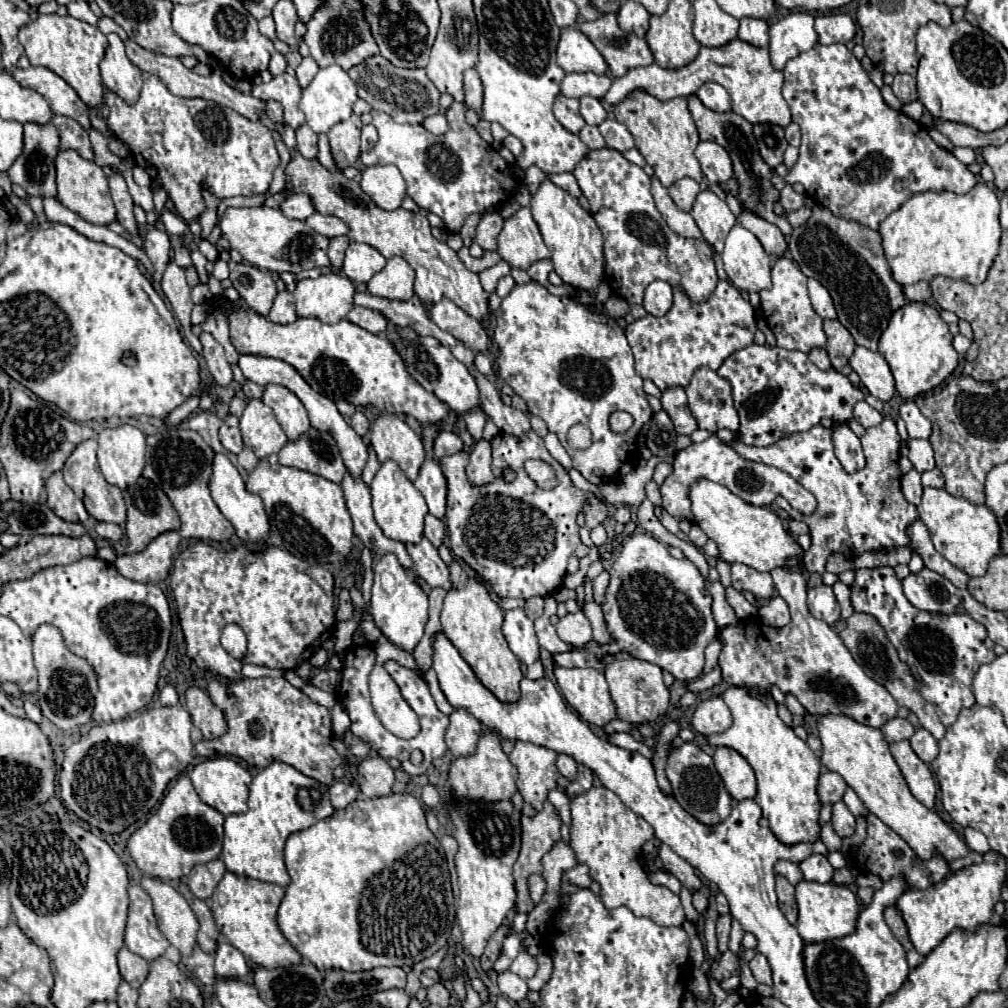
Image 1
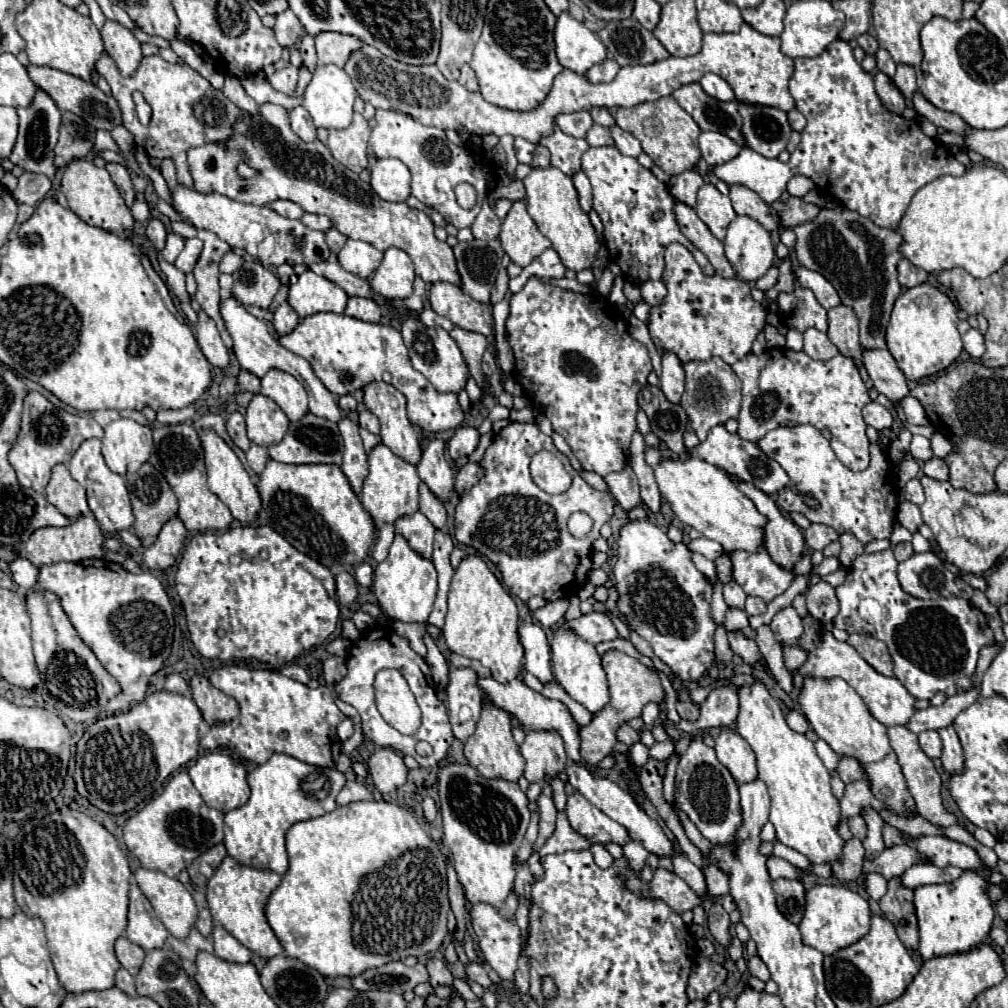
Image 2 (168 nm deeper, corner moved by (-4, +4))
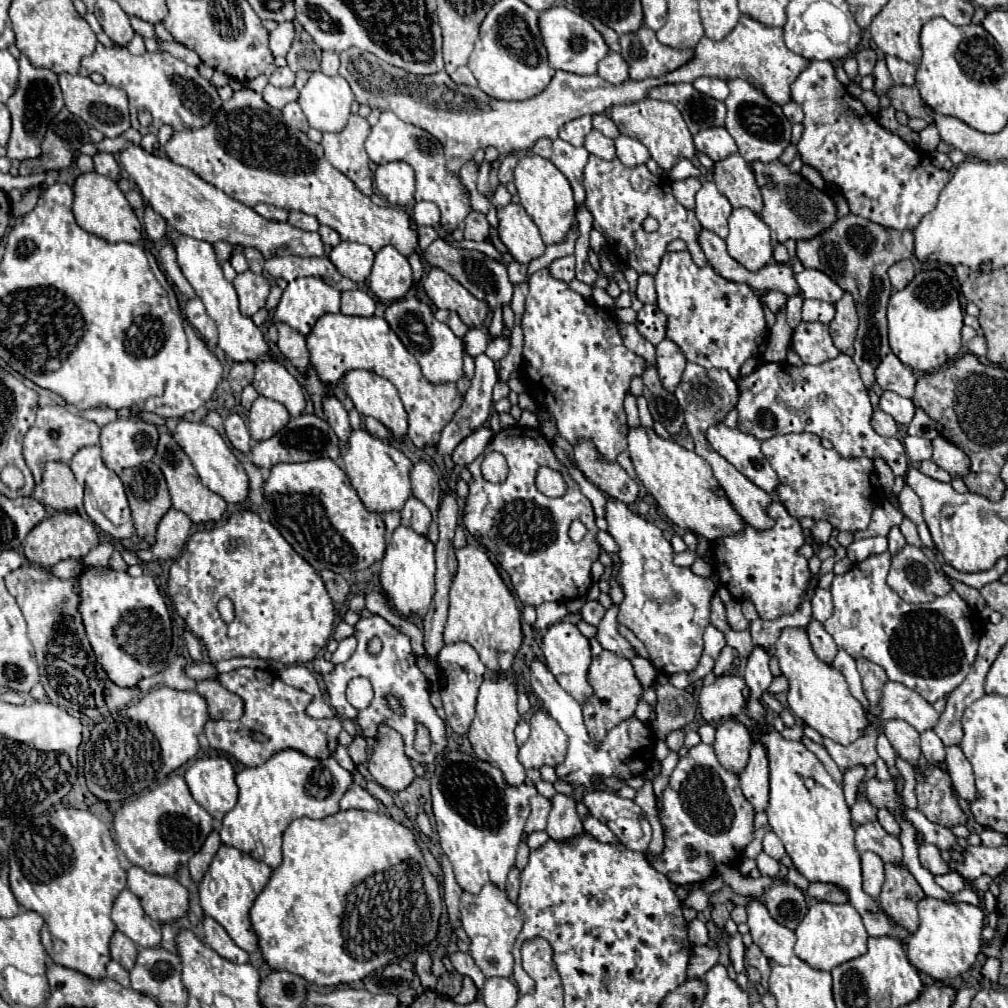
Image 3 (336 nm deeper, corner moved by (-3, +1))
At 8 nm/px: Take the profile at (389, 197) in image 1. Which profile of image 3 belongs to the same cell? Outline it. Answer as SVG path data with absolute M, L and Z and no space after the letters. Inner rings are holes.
M406 162L378 166L374 184L392 206L408 206L414 200L414 170Z

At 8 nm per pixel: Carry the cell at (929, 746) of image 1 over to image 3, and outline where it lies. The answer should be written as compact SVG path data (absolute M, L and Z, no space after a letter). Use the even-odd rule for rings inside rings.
M926 730L926 732L922 732L920 738L922 738L922 740L920 740L920 748L922 748L922 754L924 754L924 758L928 760L928 764L938 764L938 762L942 762L944 756L946 756L946 746L944 746L942 740L936 736L936 732Z

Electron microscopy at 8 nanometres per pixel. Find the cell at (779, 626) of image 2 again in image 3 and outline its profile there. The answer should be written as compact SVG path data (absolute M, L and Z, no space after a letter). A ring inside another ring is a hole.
M784 628L776 642L776 658L782 676L788 680L788 706L792 714L838 744L850 744L862 736L862 730L868 722L862 704L850 694L844 676L814 654L806 630Z

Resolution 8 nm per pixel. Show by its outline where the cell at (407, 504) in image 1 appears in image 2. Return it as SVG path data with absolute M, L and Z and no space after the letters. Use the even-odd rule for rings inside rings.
M381 443L367 457L369 457L369 475L363 483L361 503L363 503L363 509L373 517L373 521L377 525L383 525L383 523L393 525L397 519L417 513L421 479L417 475L415 465L403 461L389 447L385 447Z

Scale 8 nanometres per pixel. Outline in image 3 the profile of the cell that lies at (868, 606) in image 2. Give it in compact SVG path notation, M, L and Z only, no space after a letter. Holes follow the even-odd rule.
M890 552L868 556L866 560L854 564L846 574L840 574L834 578L830 586L830 592L834 598L834 614L824 622L824 628L834 638L834 642L840 648L844 648L854 660L864 658L868 662L882 666L888 674L888 680L900 682L912 688L922 698L926 698L930 704L934 704L938 698L944 698L956 686L960 686L966 674L970 672L970 666L978 650L982 622L980 622L978 612L970 608L954 590L948 592L946 596L936 598L934 602L906 604L886 584L888 558L892 558Z

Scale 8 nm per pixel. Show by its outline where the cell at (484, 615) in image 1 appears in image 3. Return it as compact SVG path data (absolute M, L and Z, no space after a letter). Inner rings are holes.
M464 546L456 550L458 570L450 586L450 610L444 628L444 642L454 644L466 640L474 646L488 670L508 672L514 664L516 650L522 644L520 610L500 572L478 546Z

